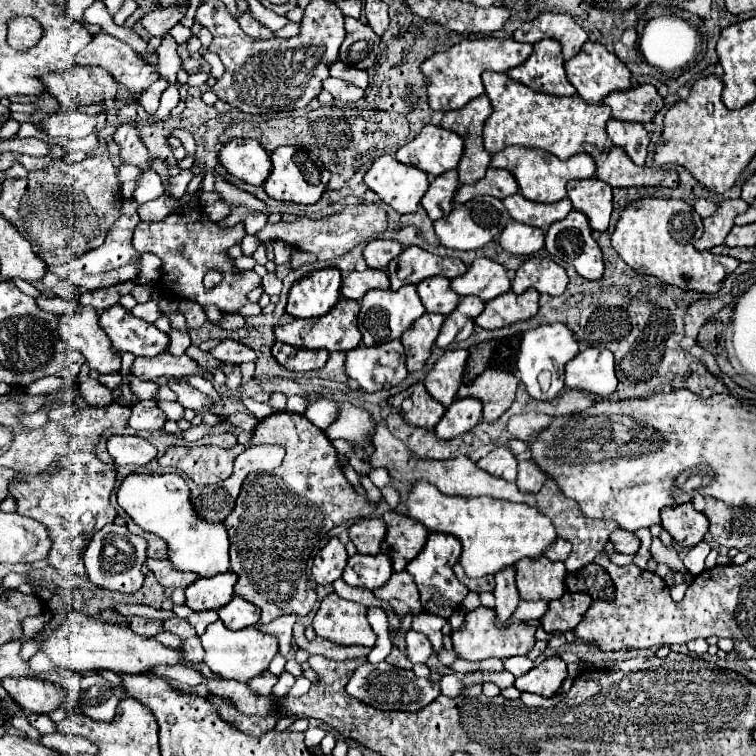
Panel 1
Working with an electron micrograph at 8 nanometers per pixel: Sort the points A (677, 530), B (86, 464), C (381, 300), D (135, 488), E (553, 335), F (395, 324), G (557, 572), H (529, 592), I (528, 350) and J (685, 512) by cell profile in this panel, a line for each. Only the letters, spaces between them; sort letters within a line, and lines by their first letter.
A J
B
C F
D
E I
G H

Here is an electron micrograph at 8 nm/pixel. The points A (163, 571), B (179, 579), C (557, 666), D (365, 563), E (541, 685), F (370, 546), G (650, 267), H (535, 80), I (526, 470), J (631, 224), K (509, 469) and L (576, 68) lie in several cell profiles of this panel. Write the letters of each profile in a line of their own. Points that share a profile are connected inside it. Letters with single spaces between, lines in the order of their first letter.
A B
C E
D
F
G J
H
I
K
L

